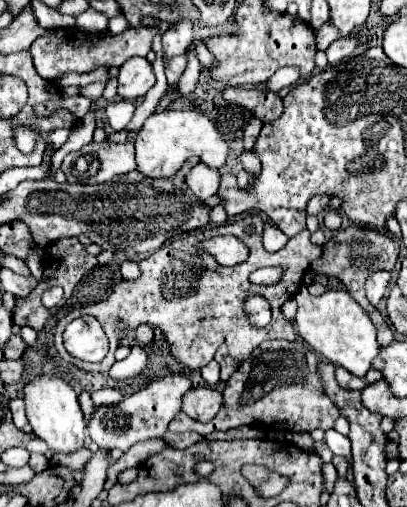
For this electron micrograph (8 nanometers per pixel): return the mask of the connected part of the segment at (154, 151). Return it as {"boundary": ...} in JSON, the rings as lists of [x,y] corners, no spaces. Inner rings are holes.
{"boundary":[[[164,110],[160,114],[152,114],[144,126],[138,130],[134,138],[136,146],[136,170],[148,178],[168,178],[174,176],[182,164],[198,156],[210,168],[220,168],[228,156],[228,144],[222,140],[218,128],[196,110]]]}

